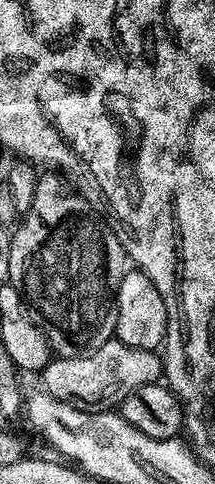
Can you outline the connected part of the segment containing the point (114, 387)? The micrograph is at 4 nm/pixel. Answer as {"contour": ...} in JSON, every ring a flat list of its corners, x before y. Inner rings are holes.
{"contour":[[118,341,99,345,83,355,53,357,40,372,44,394,64,403,81,404,89,409,116,408,139,385,156,383,163,375,163,359,156,350,144,351]]}

